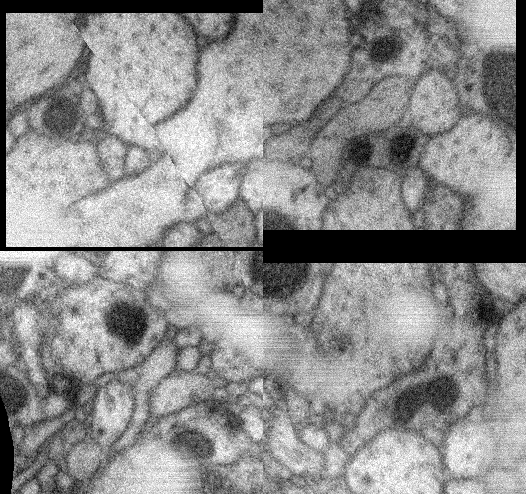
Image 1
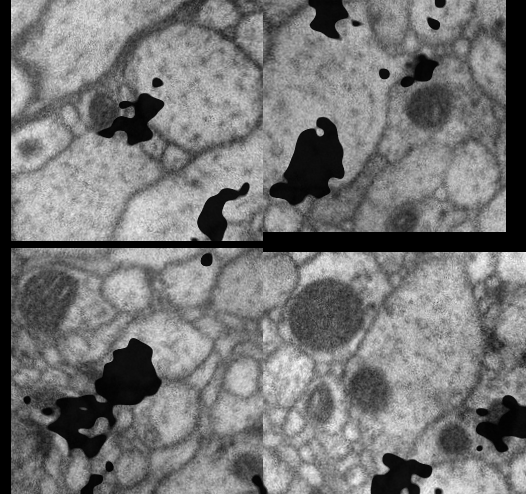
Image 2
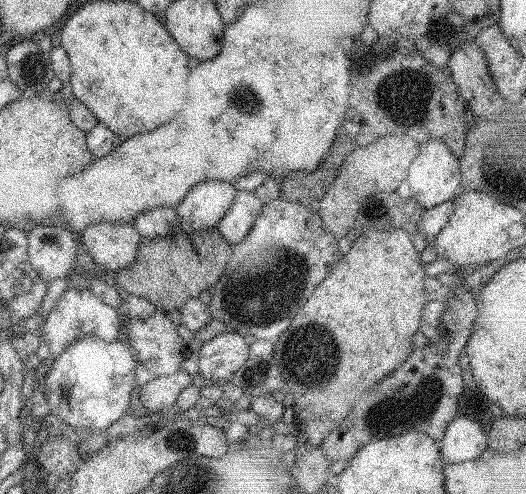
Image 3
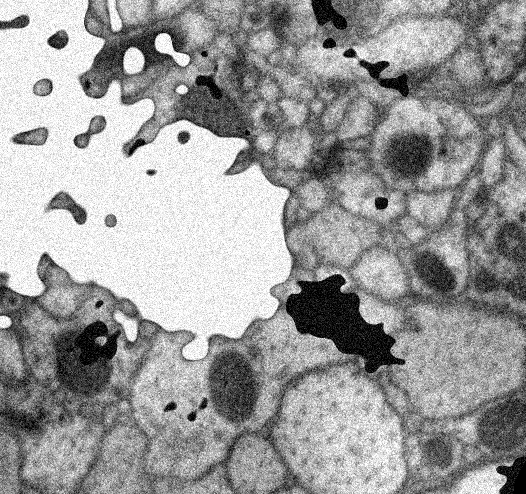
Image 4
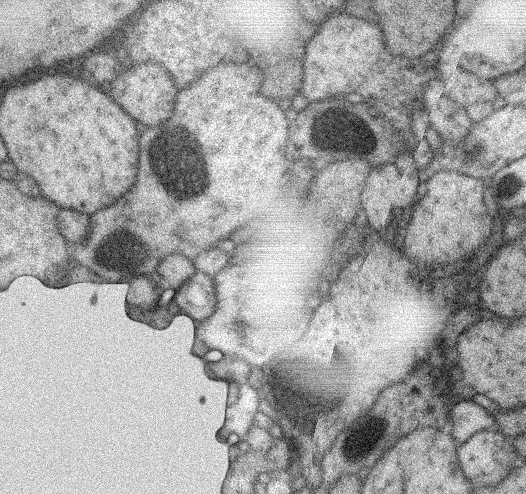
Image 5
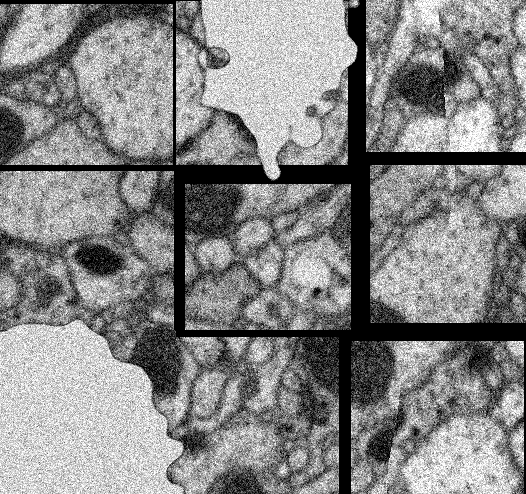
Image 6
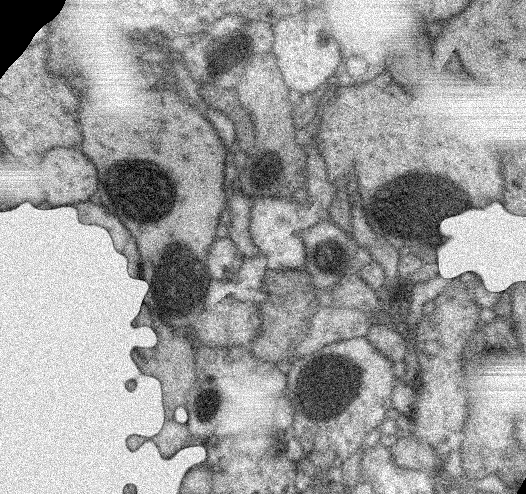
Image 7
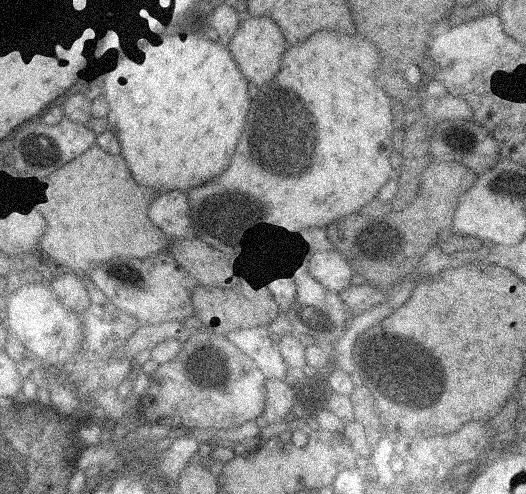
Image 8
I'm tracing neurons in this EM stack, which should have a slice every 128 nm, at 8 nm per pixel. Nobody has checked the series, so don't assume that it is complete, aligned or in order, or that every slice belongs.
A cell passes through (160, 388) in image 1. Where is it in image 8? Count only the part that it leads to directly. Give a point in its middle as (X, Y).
(280, 396)

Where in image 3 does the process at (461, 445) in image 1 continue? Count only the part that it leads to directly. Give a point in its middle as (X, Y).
(464, 440)

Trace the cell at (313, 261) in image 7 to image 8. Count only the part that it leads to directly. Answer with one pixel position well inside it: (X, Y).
(320, 313)

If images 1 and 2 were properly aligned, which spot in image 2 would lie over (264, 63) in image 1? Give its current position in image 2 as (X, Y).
(309, 117)

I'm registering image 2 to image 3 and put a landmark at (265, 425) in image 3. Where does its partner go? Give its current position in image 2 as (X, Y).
(330, 464)

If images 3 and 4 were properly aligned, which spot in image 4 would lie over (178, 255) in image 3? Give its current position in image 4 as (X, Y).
(328, 258)

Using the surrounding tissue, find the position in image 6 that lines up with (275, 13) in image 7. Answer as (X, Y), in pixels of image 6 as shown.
(498, 94)

